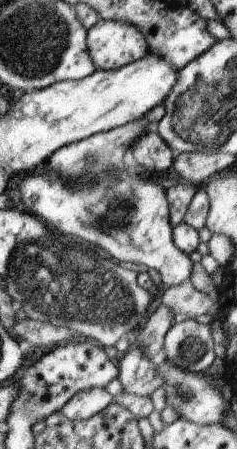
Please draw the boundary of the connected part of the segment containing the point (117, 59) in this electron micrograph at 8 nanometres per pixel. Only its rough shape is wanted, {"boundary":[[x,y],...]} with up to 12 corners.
{"boundary":[[126,21],[86,30],[95,69],[113,71],[148,52]]}

